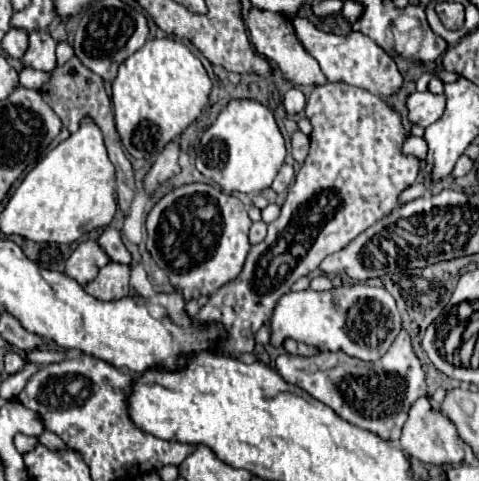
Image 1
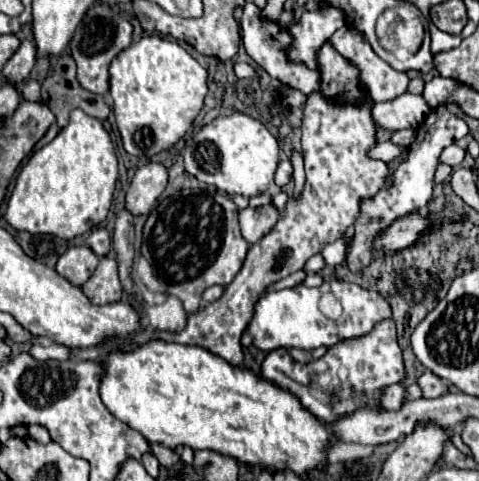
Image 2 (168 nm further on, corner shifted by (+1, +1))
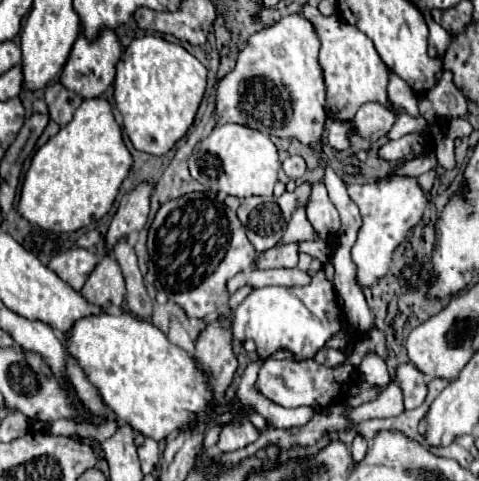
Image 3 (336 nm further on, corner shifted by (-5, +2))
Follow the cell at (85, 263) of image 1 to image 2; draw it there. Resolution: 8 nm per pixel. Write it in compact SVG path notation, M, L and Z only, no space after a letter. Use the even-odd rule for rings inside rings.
M69 247L59 259L57 259L57 273L65 277L69 283L81 287L97 267L99 257L87 247Z

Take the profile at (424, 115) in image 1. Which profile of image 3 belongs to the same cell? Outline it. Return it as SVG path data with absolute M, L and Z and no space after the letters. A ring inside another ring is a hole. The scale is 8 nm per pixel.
M369 102L369 104L363 104L363 108L359 108L359 112L351 122L355 124L359 136L367 140L379 140L393 128L397 114L403 114L403 110L389 108L379 102Z

